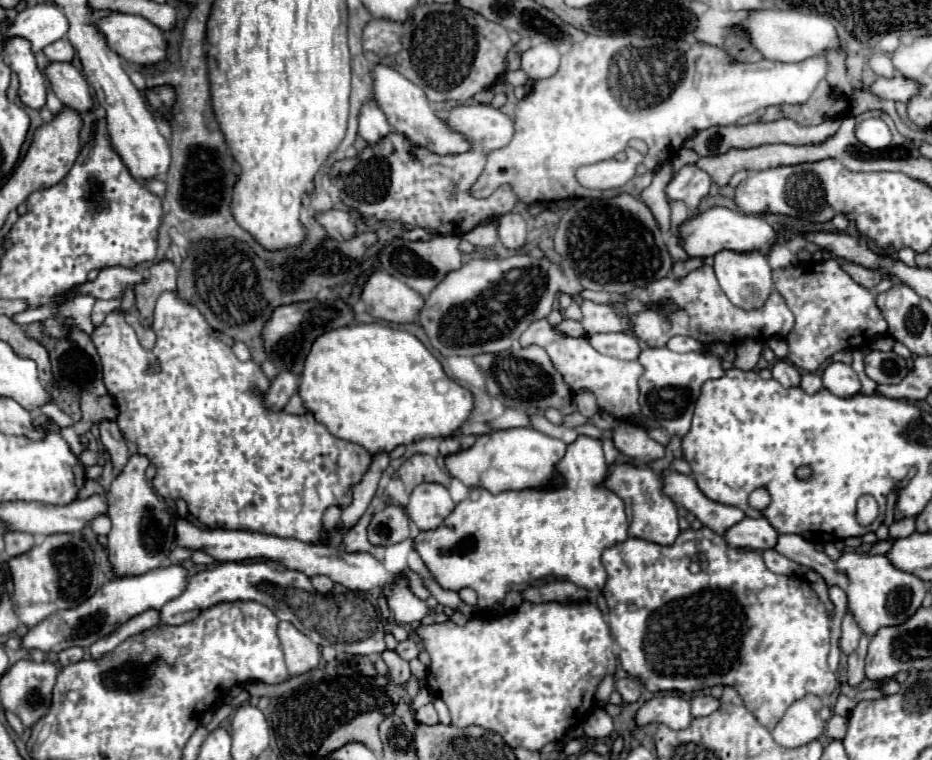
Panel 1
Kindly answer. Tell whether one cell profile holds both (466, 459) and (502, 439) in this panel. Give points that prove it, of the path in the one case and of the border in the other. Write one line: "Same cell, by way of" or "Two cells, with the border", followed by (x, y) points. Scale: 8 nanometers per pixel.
Same cell, by way of (485, 454)

